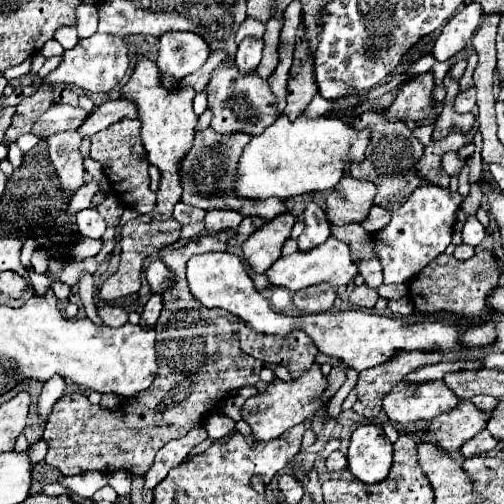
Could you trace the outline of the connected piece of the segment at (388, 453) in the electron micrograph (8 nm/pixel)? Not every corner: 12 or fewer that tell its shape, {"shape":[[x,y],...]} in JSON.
{"shape":[[359,425],[347,453],[363,483],[387,479],[393,445],[377,425]]}

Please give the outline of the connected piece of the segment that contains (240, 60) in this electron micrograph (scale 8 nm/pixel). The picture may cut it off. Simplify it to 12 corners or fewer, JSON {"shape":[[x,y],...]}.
{"shape":[[243,39],[235,63],[241,73],[255,71],[263,39]]}

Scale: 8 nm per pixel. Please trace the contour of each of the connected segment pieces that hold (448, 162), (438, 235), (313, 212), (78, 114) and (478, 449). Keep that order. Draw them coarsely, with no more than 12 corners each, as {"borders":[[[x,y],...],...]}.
{"borders":[[[450,151],[443,155],[443,169],[449,177],[459,175],[465,160],[458,152]],[[421,183],[371,235],[383,283],[405,283],[449,247],[462,201]],[[309,201],[299,251],[315,249],[331,237],[325,211]],[[55,103],[33,125],[45,139],[77,129],[93,111]],[[487,429],[461,447],[465,459],[495,449],[497,439]]]}

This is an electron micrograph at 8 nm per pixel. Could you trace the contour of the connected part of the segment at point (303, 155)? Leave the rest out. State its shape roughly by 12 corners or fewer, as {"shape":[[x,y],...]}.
{"shape":[[281,115],[245,145],[241,199],[333,189],[371,129]]}

